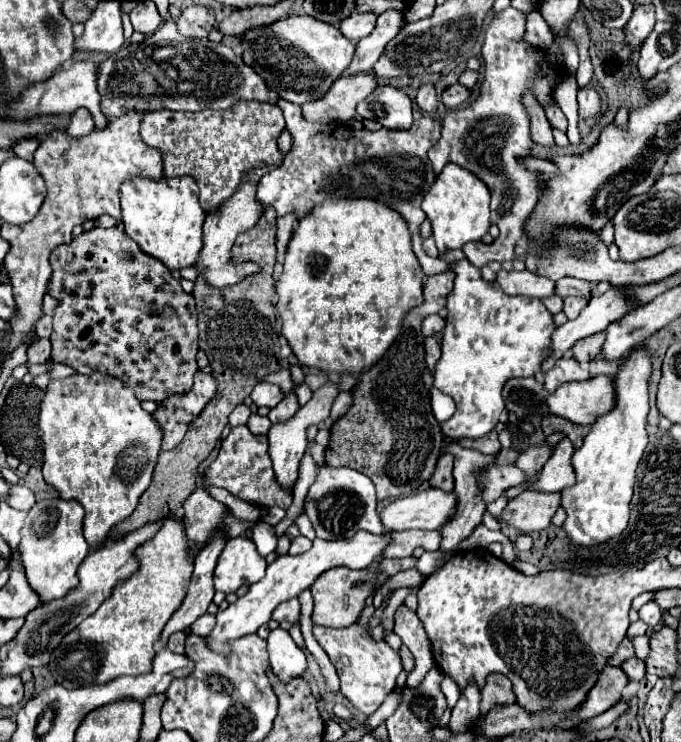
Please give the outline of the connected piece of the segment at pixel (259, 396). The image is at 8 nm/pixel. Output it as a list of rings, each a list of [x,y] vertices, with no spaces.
[[[258,382],[250,394],[252,402],[256,406],[268,406],[268,408],[274,408],[282,398],[282,390],[276,386],[276,384],[270,384],[270,382]]]

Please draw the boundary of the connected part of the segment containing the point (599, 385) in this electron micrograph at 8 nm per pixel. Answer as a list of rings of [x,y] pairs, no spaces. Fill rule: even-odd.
[[[596,376],[584,382],[568,382],[558,386],[556,392],[546,396],[546,404],[552,414],[580,426],[590,426],[598,416],[612,410],[612,376]]]

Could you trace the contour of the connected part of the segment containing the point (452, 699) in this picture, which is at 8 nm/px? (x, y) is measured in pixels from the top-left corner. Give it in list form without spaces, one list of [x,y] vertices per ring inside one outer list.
[[[446,676],[444,682],[442,682],[442,690],[444,690],[444,696],[448,700],[448,706],[452,708],[458,702],[458,696],[460,696],[460,690],[458,690],[458,684],[454,682],[454,678]]]

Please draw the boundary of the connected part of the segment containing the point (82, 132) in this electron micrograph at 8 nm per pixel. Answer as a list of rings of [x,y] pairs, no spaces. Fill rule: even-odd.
[[[80,108],[72,114],[72,120],[70,120],[70,126],[68,126],[68,134],[74,136],[74,138],[80,138],[80,136],[86,136],[90,130],[94,128],[94,118],[92,114],[86,110],[86,108]]]

